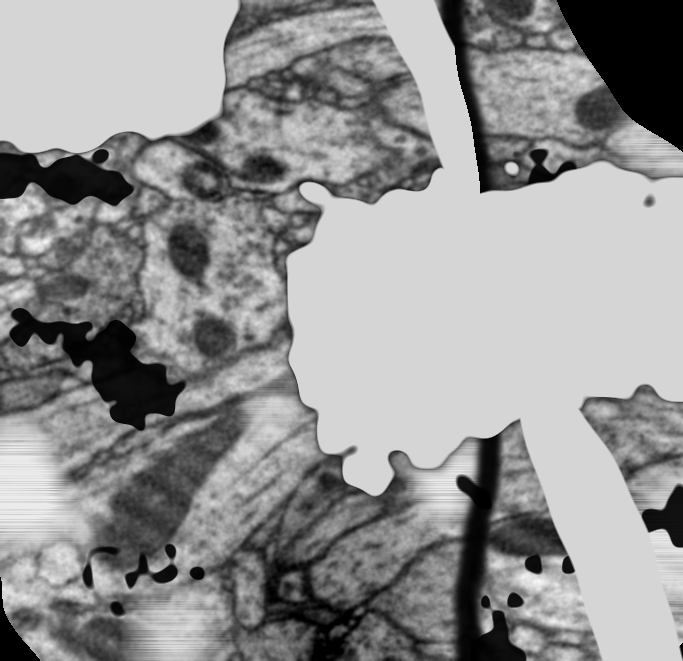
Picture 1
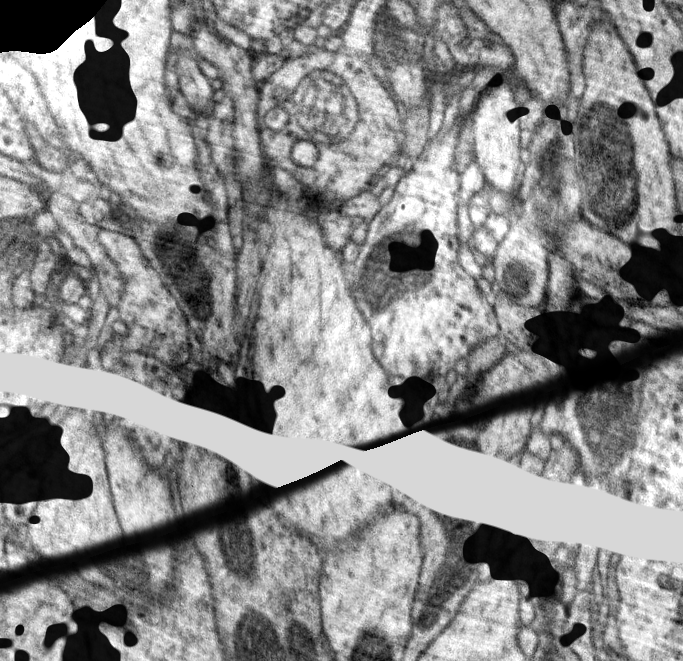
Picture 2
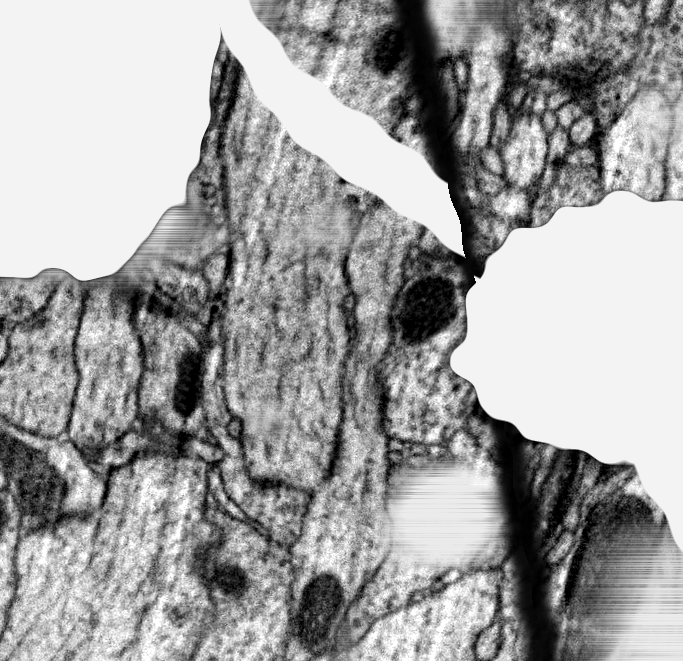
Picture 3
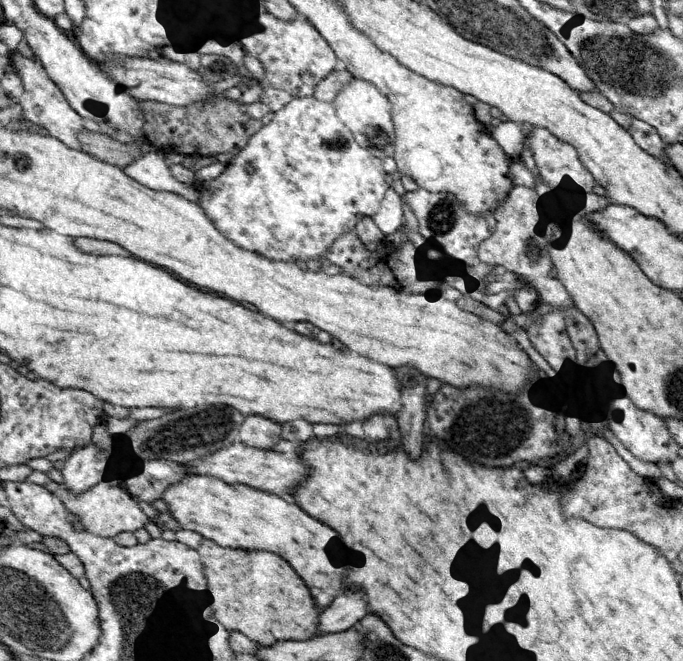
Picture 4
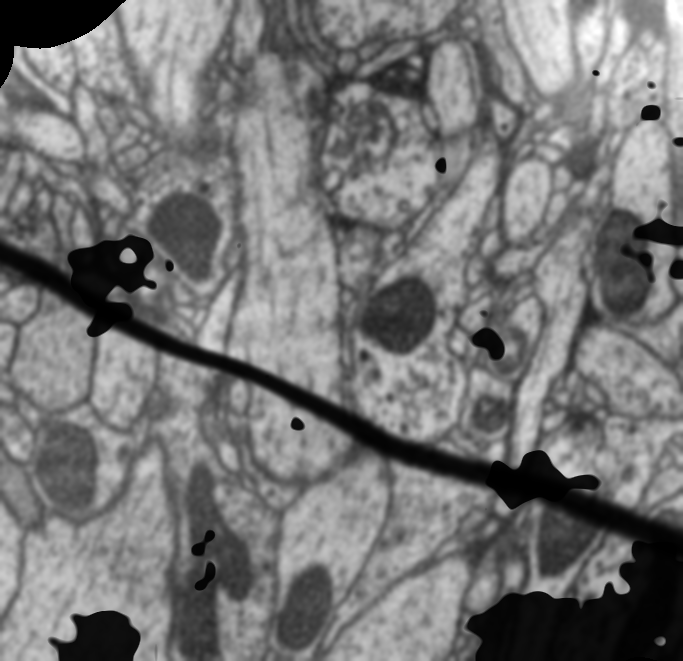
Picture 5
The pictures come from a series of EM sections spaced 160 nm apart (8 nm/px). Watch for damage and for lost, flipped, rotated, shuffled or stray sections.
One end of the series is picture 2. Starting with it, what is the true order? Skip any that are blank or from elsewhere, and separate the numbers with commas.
2, 5, 3, 4, 1

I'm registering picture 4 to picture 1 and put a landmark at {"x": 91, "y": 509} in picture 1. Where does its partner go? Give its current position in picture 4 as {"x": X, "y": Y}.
{"x": 40, "y": 268}

